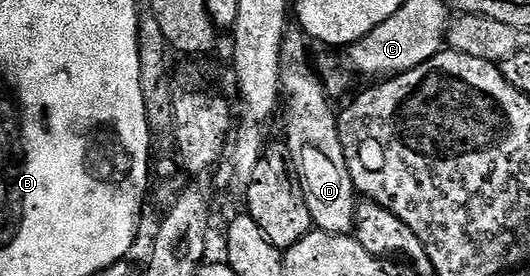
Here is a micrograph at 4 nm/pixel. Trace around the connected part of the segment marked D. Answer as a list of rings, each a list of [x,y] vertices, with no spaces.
[[[287,29],[284,40],[282,41],[282,51],[280,52],[280,80],[278,81],[278,85],[280,87],[280,98],[284,103],[284,110],[286,106],[286,135],[284,135],[284,141],[286,143],[286,147],[290,149],[290,160],[294,167],[298,189],[301,190],[302,195],[304,196],[304,204],[308,204],[311,223],[313,223],[317,229],[323,230],[326,234],[349,235],[354,228],[354,212],[356,209],[356,191],[354,189],[354,181],[348,172],[348,164],[346,163],[346,157],[344,156],[344,148],[338,139],[338,114],[336,113],[336,110],[333,110],[333,108],[330,107],[330,101],[332,101],[332,98],[324,85],[323,79],[319,77],[316,70],[313,70],[313,68],[310,67],[310,50],[306,45],[308,45],[308,39],[306,35],[302,33],[301,29]]]

